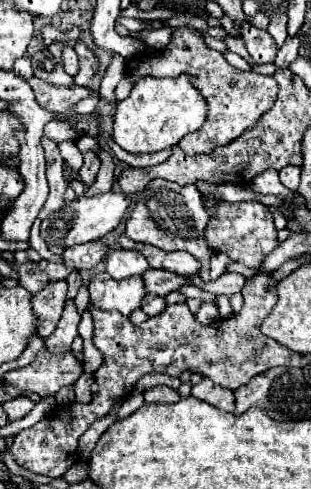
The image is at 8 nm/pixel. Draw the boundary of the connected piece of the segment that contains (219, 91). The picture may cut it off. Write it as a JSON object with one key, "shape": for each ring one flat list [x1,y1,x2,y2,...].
{"shape":[[177,28,173,32,173,40,165,50,159,52,145,52,139,54,135,58,131,58,127,62,127,72,135,78,143,78,143,76,159,76,163,78,165,74,169,76,177,76,177,74,197,74,197,88,201,90,201,94,205,96,207,104,209,104,209,112,207,112,207,120,205,124,193,132,187,134,185,138,181,138,179,148,187,154,207,154,217,146,225,146,231,140,235,140,243,130,251,128,275,102,277,98,277,82,273,76,263,76,257,74,253,70,245,72,245,70,237,70,233,68,221,52,211,50,203,44,199,32,195,32,193,28]]}

